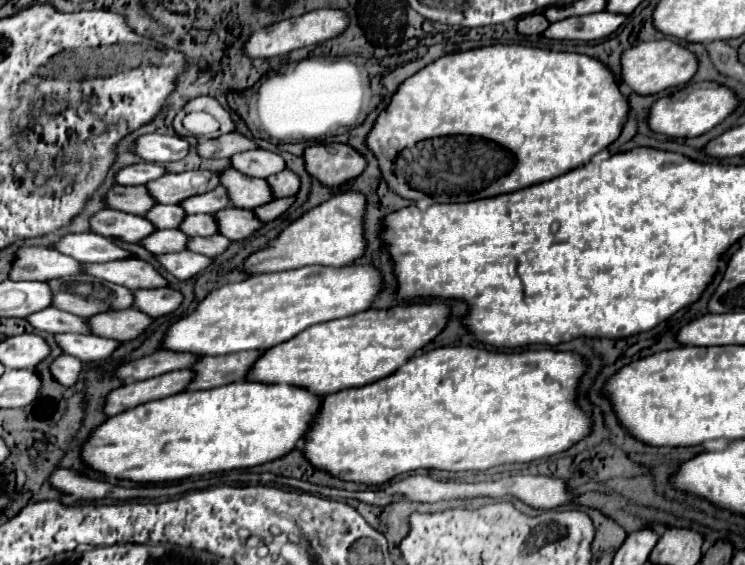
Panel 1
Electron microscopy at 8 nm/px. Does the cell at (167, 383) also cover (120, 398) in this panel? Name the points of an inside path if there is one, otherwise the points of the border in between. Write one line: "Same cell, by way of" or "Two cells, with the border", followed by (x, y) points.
Same cell, by way of (146, 395)

